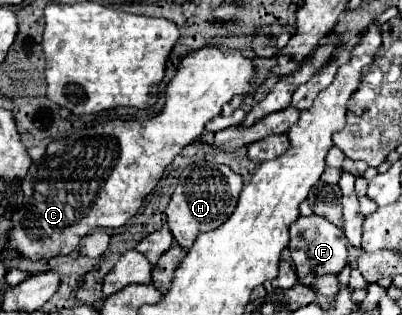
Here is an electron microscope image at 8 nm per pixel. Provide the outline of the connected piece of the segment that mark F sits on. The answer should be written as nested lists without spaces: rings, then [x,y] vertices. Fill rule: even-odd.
[[[318,215],[298,217],[298,221],[290,225],[290,245],[288,247],[292,253],[298,281],[302,285],[312,285],[312,281],[324,273],[338,275],[348,265],[348,241],[342,229]]]

